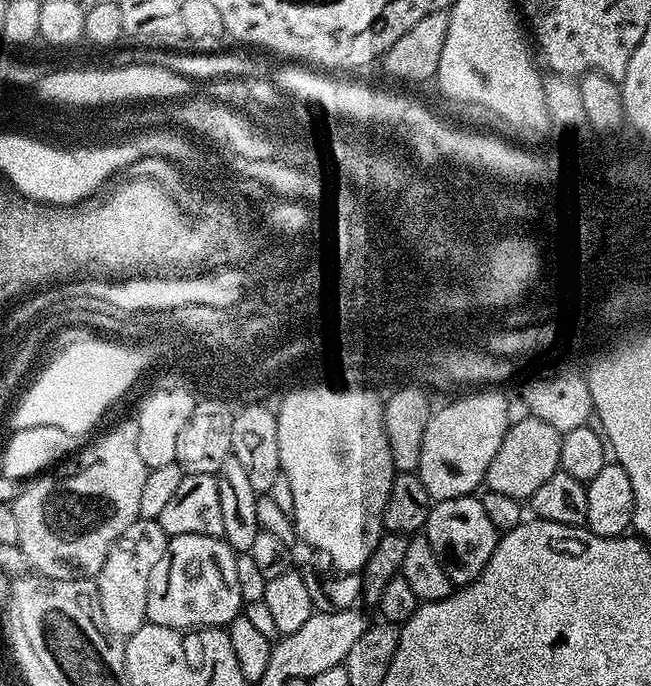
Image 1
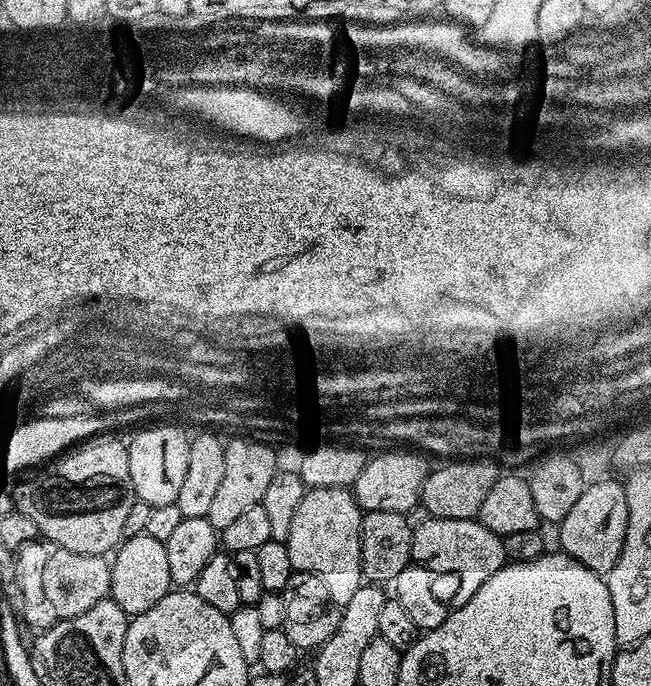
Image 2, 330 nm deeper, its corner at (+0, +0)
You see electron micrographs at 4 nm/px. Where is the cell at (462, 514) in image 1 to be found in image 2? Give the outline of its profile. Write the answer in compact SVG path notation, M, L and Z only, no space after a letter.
M424 518L412 529L412 559L434 574L445 572L448 576L457 576L460 585L456 588L456 604L464 604L474 598L474 590L490 578L499 568L504 567L506 557L504 542L495 536L479 519L463 520L462 518Z

